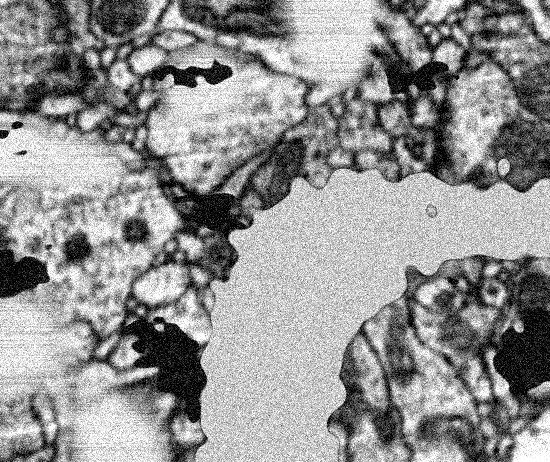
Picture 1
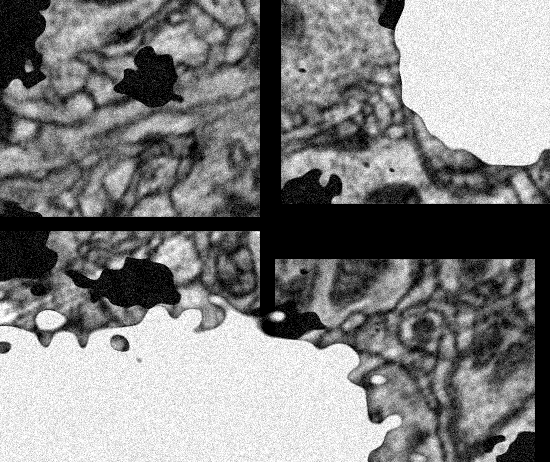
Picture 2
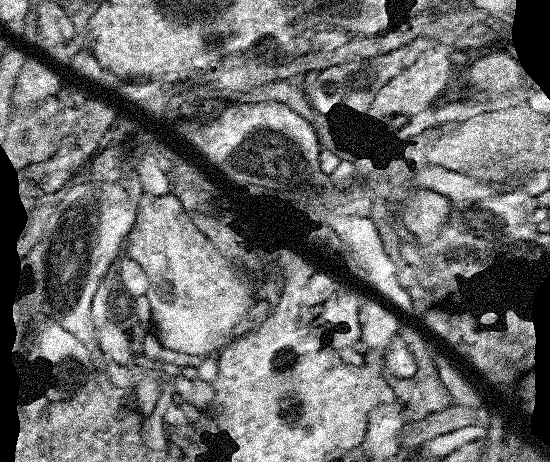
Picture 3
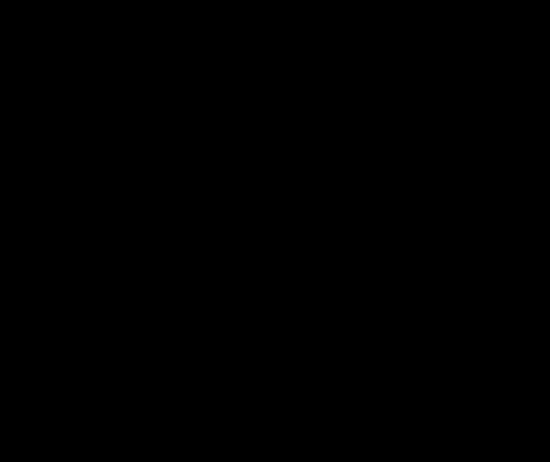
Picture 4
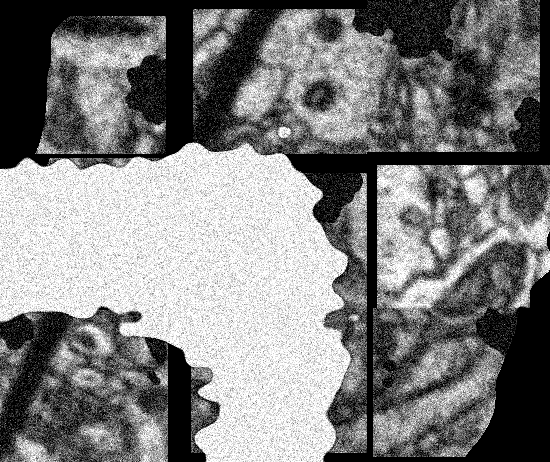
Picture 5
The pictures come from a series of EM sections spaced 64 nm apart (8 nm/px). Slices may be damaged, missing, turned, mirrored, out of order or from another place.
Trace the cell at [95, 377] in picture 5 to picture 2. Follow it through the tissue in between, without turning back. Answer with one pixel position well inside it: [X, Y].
[464, 339]

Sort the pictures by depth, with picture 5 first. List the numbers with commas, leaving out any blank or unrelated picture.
5, 1, 3, 2

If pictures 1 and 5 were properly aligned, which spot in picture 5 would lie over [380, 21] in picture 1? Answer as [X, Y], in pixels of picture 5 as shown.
[416, 405]

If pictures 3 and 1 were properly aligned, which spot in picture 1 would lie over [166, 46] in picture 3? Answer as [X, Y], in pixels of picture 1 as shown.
[475, 136]

